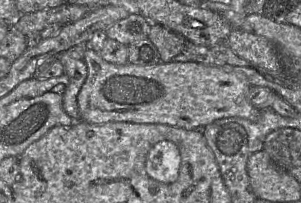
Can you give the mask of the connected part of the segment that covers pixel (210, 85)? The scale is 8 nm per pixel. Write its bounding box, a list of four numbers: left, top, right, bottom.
[77,48,262,130]

